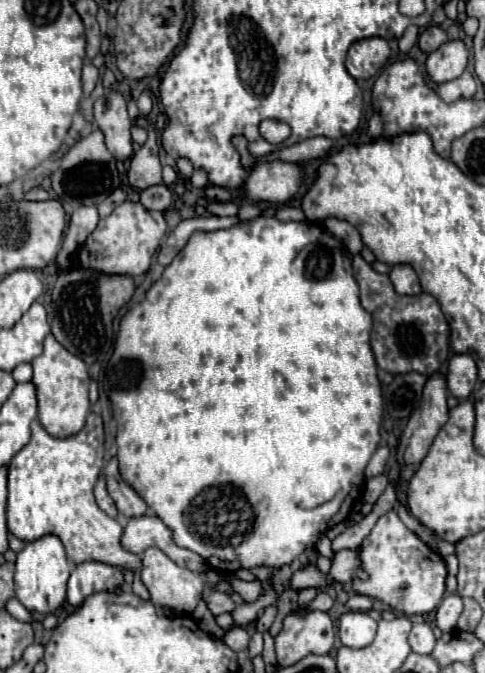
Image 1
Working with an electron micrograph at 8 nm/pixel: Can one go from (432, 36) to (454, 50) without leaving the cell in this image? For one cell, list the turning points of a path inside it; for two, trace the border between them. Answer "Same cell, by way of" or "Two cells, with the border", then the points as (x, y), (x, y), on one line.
Two cells, with the border (428, 54), (433, 53), (433, 51), (439, 49), (439, 47), (443, 45), (443, 43), (446, 43), (450, 38)

